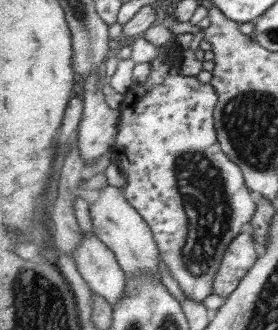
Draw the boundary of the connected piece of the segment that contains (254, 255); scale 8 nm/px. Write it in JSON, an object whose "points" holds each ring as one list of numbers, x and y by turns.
{"points":[[251,230,238,236,227,249,213,283,214,293,229,297,259,259,256,237]]}

